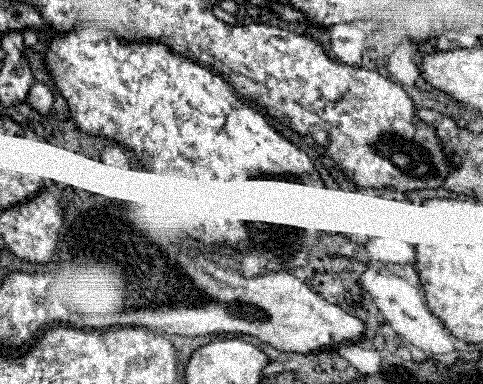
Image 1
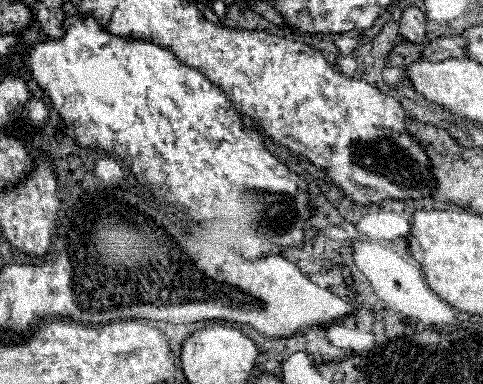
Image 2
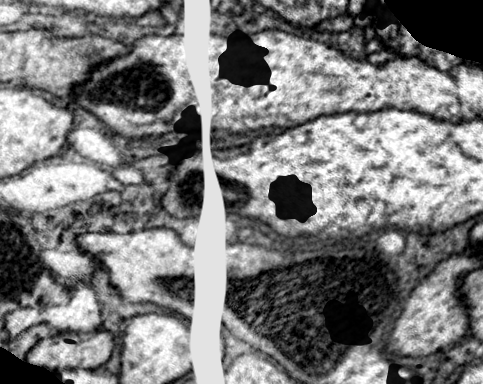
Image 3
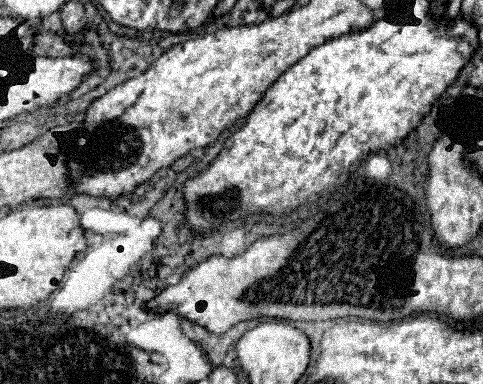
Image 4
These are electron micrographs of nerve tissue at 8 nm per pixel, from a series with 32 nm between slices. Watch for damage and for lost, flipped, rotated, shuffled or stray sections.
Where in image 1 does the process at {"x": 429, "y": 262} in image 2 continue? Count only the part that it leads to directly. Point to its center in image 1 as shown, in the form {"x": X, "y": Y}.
{"x": 472, "y": 287}

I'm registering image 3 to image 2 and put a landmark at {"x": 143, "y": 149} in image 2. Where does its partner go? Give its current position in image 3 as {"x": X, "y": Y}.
{"x": 368, "y": 206}

